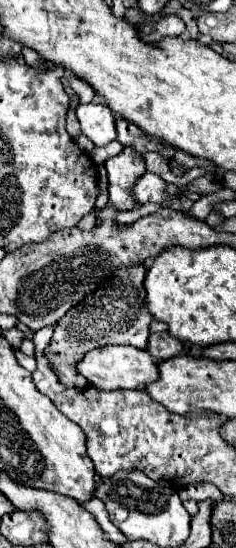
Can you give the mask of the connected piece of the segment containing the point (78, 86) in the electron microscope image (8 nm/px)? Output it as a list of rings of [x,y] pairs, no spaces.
[[[65,72],[65,76],[67,76],[67,80],[69,80],[71,90],[79,96],[79,102],[81,102],[81,104],[87,104],[87,102],[93,102],[93,100],[95,100],[95,90],[91,88],[89,82],[77,78],[77,76],[71,74],[71,72]]]

